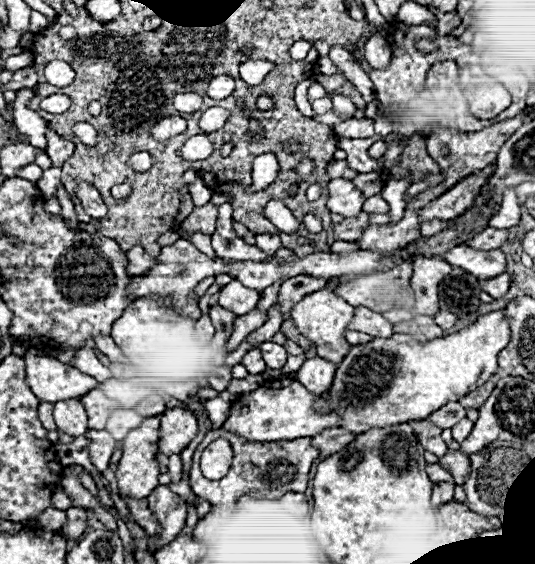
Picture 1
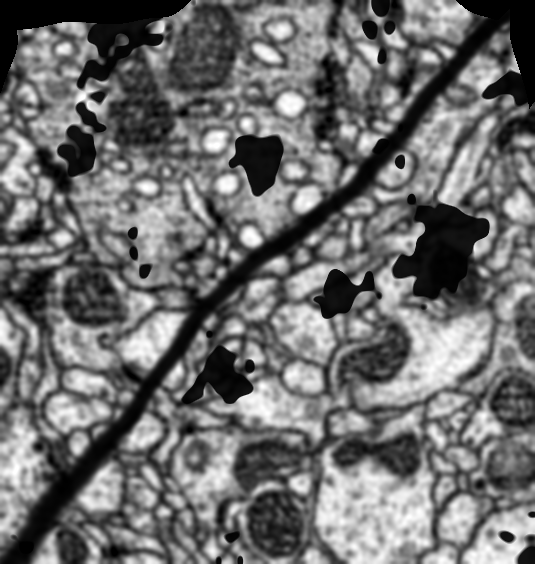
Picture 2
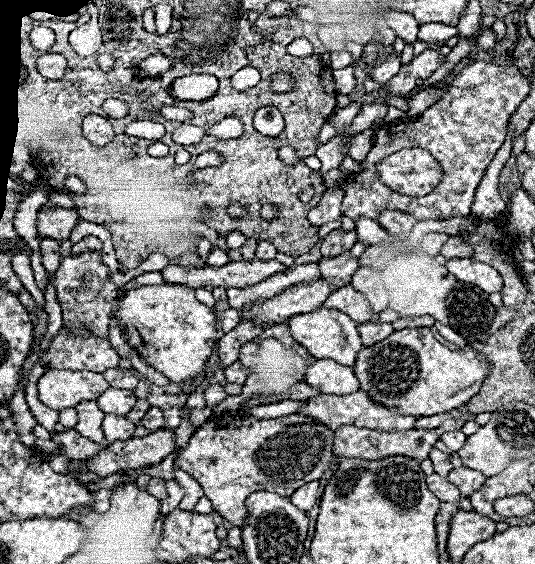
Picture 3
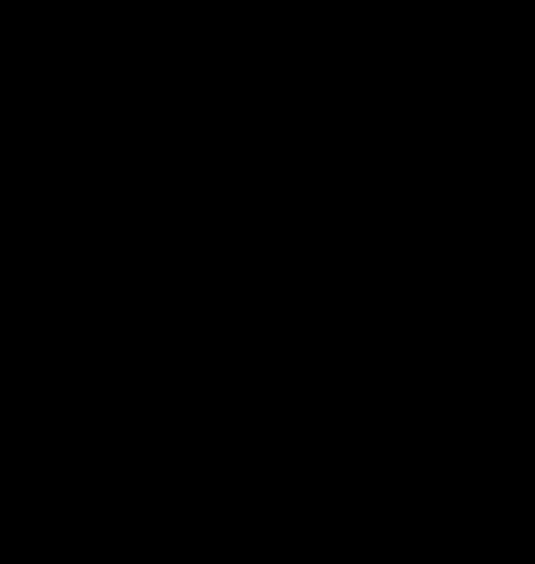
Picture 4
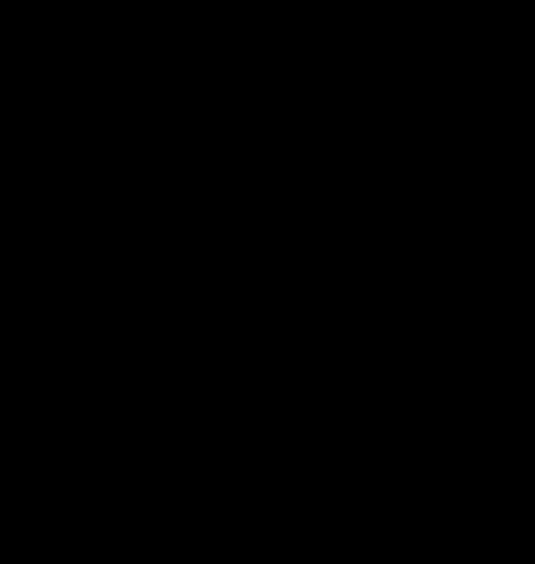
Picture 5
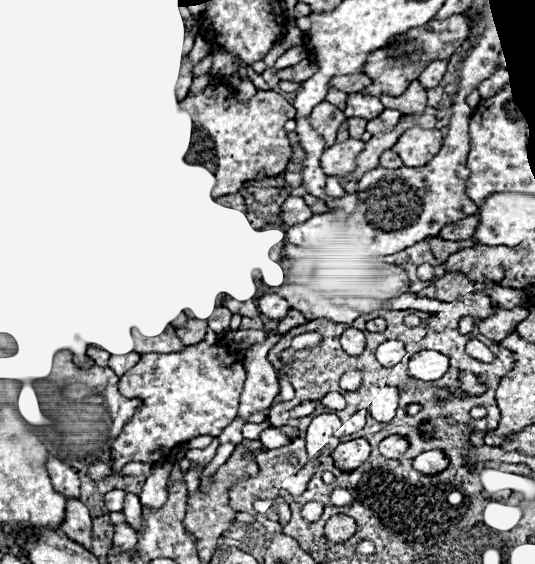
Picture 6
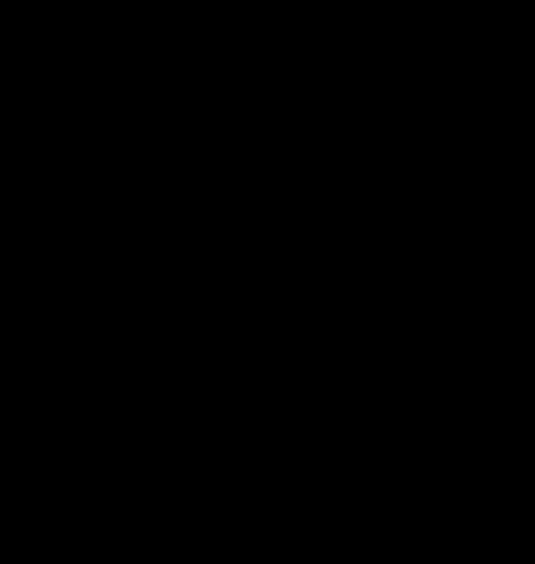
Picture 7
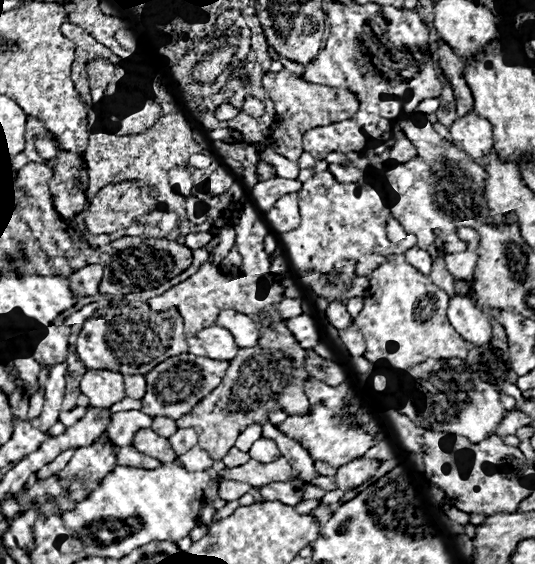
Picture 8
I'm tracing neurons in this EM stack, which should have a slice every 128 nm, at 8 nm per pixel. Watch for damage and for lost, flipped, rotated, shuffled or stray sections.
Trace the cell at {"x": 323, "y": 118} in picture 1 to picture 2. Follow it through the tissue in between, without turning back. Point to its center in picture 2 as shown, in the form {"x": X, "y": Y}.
{"x": 348, "y": 133}

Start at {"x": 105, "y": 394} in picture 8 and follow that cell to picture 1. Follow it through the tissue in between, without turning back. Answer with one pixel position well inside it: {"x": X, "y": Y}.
{"x": 52, "y": 381}

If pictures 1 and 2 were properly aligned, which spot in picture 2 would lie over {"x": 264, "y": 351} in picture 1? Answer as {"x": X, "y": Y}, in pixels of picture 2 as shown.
{"x": 243, "y": 350}

